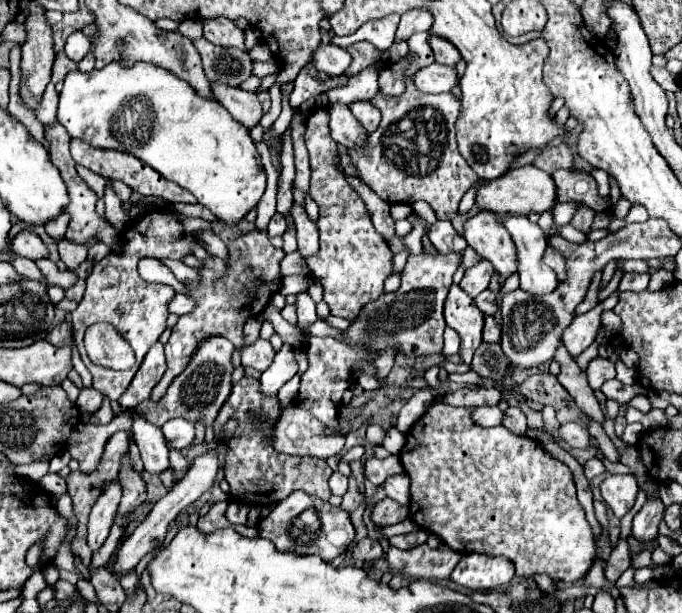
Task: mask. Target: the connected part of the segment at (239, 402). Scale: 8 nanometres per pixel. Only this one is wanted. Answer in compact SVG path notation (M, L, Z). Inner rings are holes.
M242 378L240 382L232 386L230 398L224 402L218 418L214 420L214 430L218 436L228 416L238 418L238 430L234 438L228 442L228 456L224 464L226 480L230 484L230 498L246 502L246 504L270 506L284 500L294 490L304 490L306 494L314 494L322 500L328 500L332 496L328 488L328 478L332 474L332 468L326 462L322 462L320 458L280 454L268 442L270 426L274 426L278 412L280 412L278 400L266 400L258 392L256 378Z

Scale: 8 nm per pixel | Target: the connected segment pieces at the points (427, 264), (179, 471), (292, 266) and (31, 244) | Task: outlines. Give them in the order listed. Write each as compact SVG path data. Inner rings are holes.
M418 254L418 256L408 256L408 262L404 270L400 272L400 288L396 292L384 292L378 300L368 302L360 314L350 320L350 326L342 330L340 338L318 338L318 336L308 336L306 338L306 358L308 358L308 370L300 374L300 392L298 392L298 406L304 410L312 412L328 430L338 430L338 408L342 404L342 394L356 384L358 374L368 374L374 376L374 366L370 366L370 358L358 350L362 346L366 354L378 354L378 350L394 350L396 354L402 356L428 356L428 354L440 354L442 352L442 332L446 328L442 308L444 300L448 294L448 288L452 286L452 274L458 270L460 264L460 254L438 254L438 256L428 256L428 254Z
M170 450L170 466L172 466L172 470L176 472L176 478L180 480L182 476L184 476L184 472L188 470L188 460L182 456L182 452L180 450Z
M292 252L292 254L286 254L280 262L280 272L282 276L288 276L288 274L300 274L300 276L310 276L310 270L306 270L306 260L298 254L298 252Z
M22 230L14 242L12 242L12 250L18 256L30 258L30 260L38 260L38 258L46 258L48 256L48 248L46 244L40 240L40 236L36 236L30 230Z

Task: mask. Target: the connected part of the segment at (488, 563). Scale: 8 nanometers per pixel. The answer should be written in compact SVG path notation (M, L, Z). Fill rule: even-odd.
M466 554L456 564L452 576L456 584L470 590L492 590L508 586L514 578L514 564L506 558L486 554Z

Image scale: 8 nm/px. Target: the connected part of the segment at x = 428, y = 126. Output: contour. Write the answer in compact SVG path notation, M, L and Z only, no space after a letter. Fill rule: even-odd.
M428 32L414 34L410 38L410 58L408 58L408 66L406 66L406 92L396 96L396 98L394 96L386 98L386 94L382 94L378 90L378 94L370 102L382 112L382 122L380 122L378 130L366 134L366 140L362 146L348 148L346 154L350 158L350 162L354 164L362 182L366 182L388 204L398 204L398 202L412 204L414 200L426 200L438 218L452 218L458 210L460 198L478 180L478 176L464 162L462 154L458 154L458 146L456 146L454 124L456 124L460 108L462 108L461 100L455 98L451 92L438 95L422 94L412 84L412 74L416 70L420 70L422 66L428 66L432 62L434 62L434 56L432 56L432 50L428 44Z

